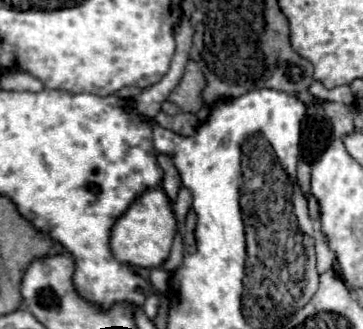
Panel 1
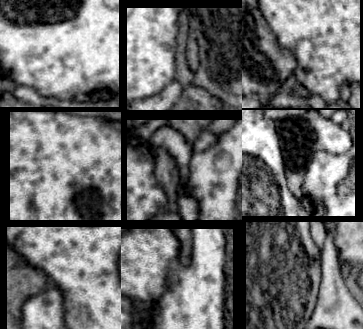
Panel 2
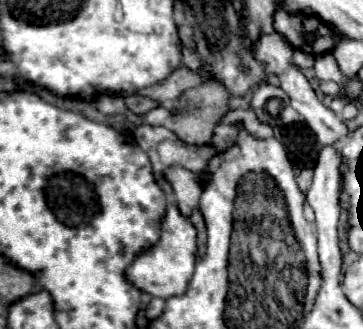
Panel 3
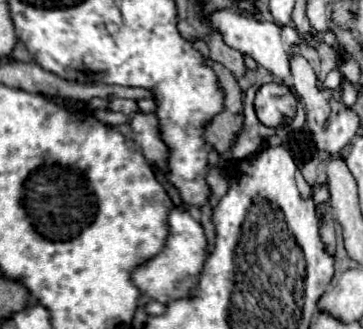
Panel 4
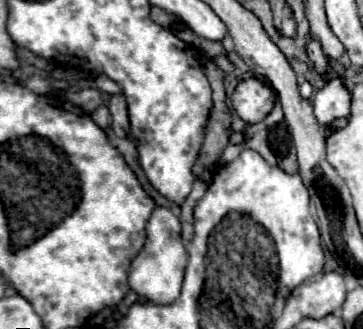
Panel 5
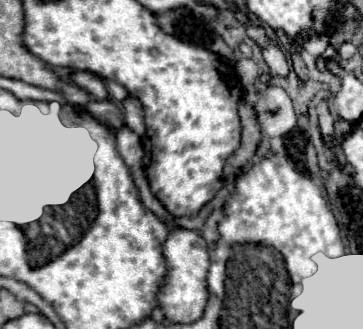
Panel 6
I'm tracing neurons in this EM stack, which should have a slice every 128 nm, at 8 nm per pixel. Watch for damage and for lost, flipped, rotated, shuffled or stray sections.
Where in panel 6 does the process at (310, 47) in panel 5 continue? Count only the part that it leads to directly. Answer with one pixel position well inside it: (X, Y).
(317, 45)

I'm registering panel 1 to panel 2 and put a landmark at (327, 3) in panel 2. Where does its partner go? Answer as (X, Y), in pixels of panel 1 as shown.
(344, 0)

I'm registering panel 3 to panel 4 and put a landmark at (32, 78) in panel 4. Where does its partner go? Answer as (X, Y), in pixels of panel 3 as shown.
(30, 84)

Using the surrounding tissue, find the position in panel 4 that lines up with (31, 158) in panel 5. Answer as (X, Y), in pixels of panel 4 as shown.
(48, 175)

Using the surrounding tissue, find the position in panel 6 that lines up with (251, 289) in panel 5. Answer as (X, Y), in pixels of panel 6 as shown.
(271, 296)

